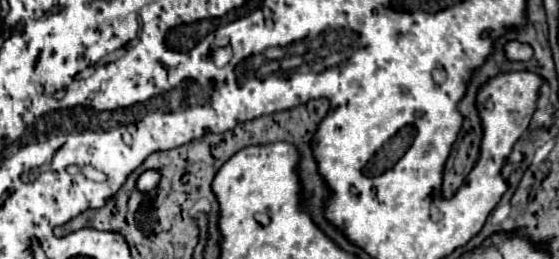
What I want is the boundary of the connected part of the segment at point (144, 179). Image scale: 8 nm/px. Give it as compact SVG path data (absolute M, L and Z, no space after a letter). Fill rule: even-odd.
M149 168L149 170L145 170L145 172L139 174L135 188L137 188L141 194L149 194L149 192L157 190L161 178L163 178L163 176L161 176L161 170L157 170L157 168Z

